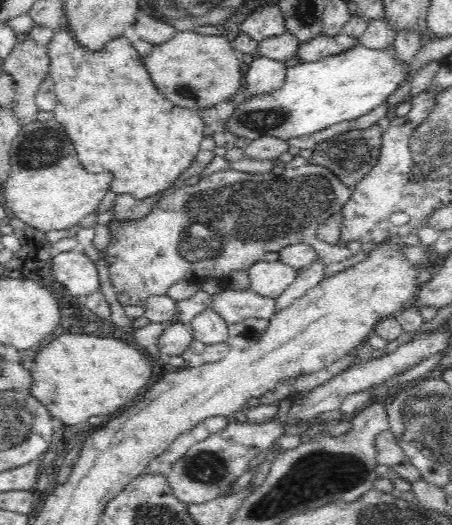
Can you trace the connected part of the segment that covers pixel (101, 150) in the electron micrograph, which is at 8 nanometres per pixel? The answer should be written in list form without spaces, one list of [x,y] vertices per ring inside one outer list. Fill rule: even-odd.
[[[65,20],[54,30],[46,45],[46,53],[49,59],[48,75],[53,79],[56,92],[54,119],[65,127],[67,136],[71,136],[82,166],[94,174],[111,172],[114,175],[111,192],[118,195],[133,194],[143,199],[171,188],[173,179],[181,176],[199,152],[205,126],[199,111],[177,106],[157,89],[145,66],[144,57],[137,53],[124,33],[108,40],[103,48],[91,50],[75,39]]]

